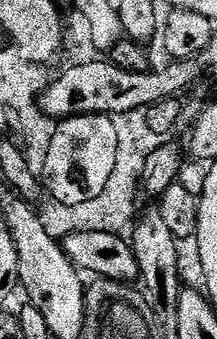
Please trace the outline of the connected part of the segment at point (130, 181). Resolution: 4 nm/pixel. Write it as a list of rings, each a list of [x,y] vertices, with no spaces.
[[[138,132],[134,137],[119,134],[115,143],[119,147],[114,154],[114,165],[107,174],[106,182],[103,182],[100,196],[96,200],[90,200],[88,204],[66,205],[55,202],[52,206],[54,219],[43,219],[44,230],[57,238],[63,238],[76,231],[107,231],[110,234],[123,235],[133,223],[134,204],[136,202],[136,192],[140,188],[140,164],[148,156],[154,153],[158,145],[158,138],[149,132]]]

